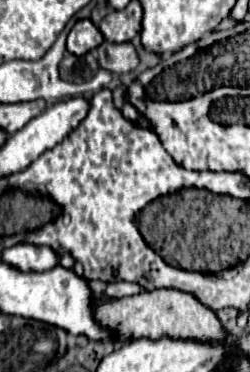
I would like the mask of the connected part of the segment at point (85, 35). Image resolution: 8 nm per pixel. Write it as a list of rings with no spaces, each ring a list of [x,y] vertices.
[[[79,20],[67,36],[67,50],[75,56],[83,56],[89,50],[97,48],[101,42],[103,34],[99,32],[99,28],[91,20]]]

